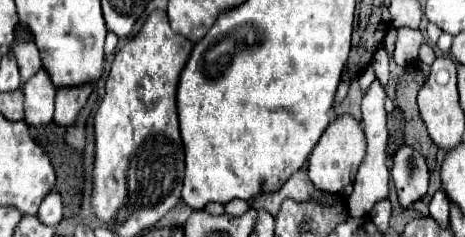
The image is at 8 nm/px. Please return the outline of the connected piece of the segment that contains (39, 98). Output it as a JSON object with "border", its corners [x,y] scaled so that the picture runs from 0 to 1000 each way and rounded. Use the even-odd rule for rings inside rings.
{"border":[[[84,291],[54,359],[54,494],[49,511],[62,536],[80,527],[105,527],[114,502],[114,460],[118,460],[118,367],[101,316],[97,291]]]}

